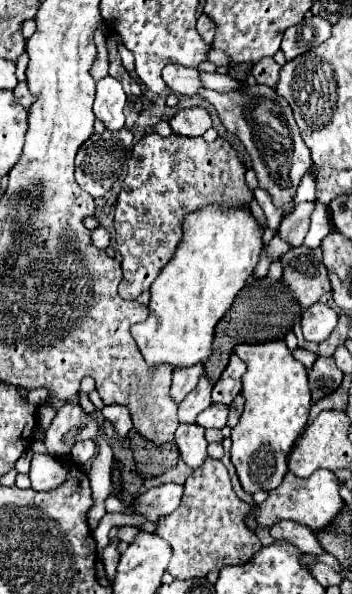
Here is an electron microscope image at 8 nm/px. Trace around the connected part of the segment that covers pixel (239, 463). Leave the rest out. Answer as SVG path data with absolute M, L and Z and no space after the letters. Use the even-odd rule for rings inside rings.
M271 340L261 344L237 344L235 354L247 364L247 372L243 374L243 390L241 390L245 398L245 408L243 408L239 424L231 430L231 440L233 440L231 462L237 468L237 476L247 492L251 494L257 490L269 492L281 484L287 472L287 456L291 452L291 446L307 424L307 416L311 410L307 368L299 360L293 358L285 340Z

